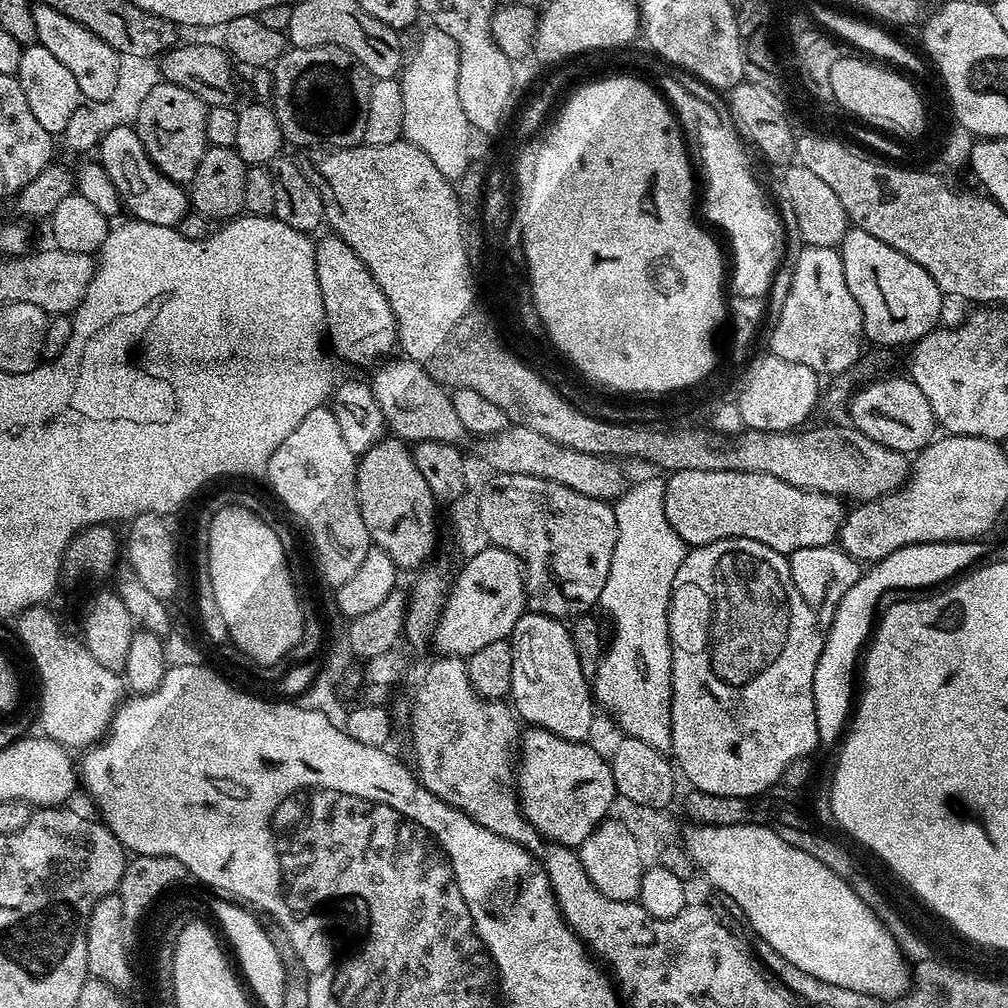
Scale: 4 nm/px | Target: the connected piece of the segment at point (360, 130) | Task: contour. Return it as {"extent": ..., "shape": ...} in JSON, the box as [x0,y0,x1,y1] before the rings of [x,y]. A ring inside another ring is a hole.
{"extent":[270,46,373,150],"shape":[[[338,46],[289,47],[272,72],[270,104],[285,141],[304,150],[355,148],[364,143],[366,110],[370,110],[373,76],[346,50]]]}

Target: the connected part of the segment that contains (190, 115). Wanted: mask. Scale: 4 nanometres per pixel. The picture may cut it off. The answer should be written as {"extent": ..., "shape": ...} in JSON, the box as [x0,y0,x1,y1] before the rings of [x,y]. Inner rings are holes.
{"extent":[134,82,210,186],"shape":[[[161,82],[143,99],[142,108],[138,111],[134,127],[138,138],[142,138],[142,146],[150,162],[154,162],[166,178],[181,186],[191,185],[198,162],[202,162],[202,154],[210,147],[206,138],[208,109],[209,105],[190,90]]]}

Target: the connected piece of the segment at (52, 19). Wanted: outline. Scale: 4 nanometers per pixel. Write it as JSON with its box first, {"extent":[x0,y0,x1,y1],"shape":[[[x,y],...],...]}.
{"extent":[32,2,121,102],"shape":[[[46,2],[33,3],[32,13],[37,41],[46,50],[50,50],[50,54],[54,54],[54,58],[58,58],[58,62],[62,62],[62,66],[70,70],[70,74],[74,74],[81,97],[88,102],[107,102],[111,99],[118,81],[121,54],[112,49],[98,34],[86,30],[86,26],[74,22],[74,18],[66,18],[66,14],[54,10]]]}

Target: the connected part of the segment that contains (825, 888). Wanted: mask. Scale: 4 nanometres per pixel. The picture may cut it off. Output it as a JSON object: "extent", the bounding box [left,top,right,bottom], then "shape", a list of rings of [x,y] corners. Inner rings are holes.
{"extent":[686,823,913,1002],"shape":[[[696,823],[697,831],[690,834],[686,846],[690,846],[692,853],[708,866],[709,877],[716,880],[713,889],[729,896],[744,911],[749,926],[760,935],[759,939],[786,961],[798,966],[799,970],[822,982],[834,983],[858,994],[876,996],[881,1002],[896,1002],[904,996],[913,982],[909,961],[901,952],[899,942],[876,916],[875,910],[858,898],[855,890],[837,879],[835,874],[821,870],[818,860],[809,859],[804,852],[793,851],[790,845],[784,844],[775,827],[767,828],[764,824],[767,823],[719,826]]]}

